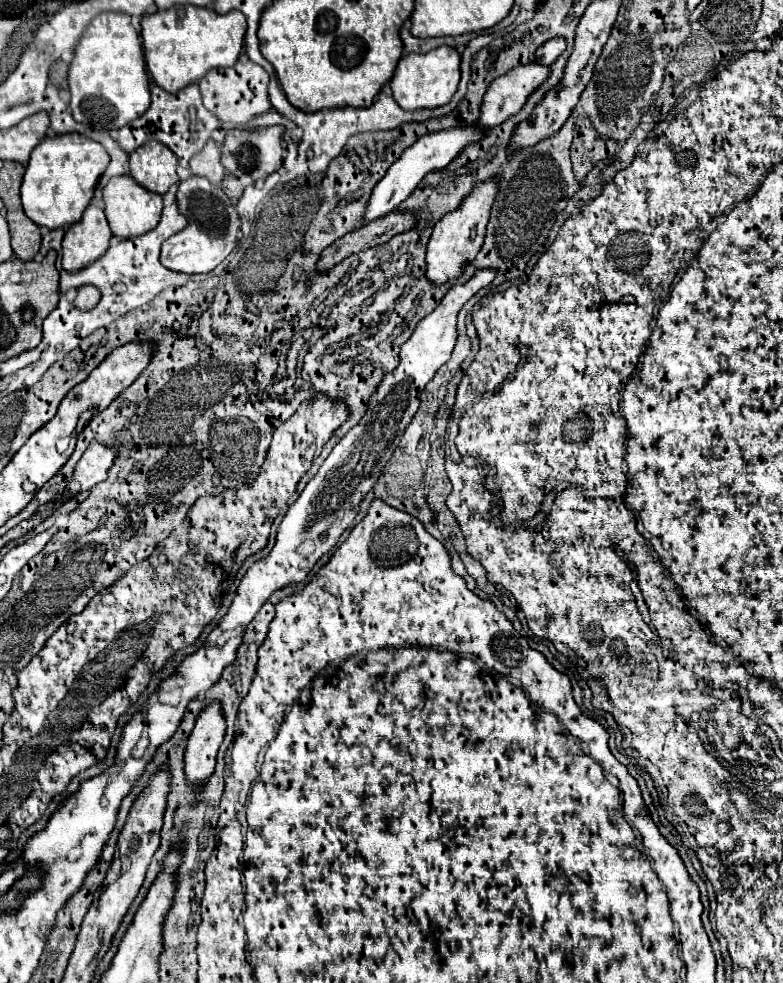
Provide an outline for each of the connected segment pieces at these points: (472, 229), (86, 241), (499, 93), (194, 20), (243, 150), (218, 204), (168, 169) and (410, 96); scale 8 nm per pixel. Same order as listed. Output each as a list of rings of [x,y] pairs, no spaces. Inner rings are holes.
[[[496,180],[476,184],[476,188],[462,202],[462,206],[456,212],[450,212],[448,216],[444,216],[434,226],[434,232],[428,242],[428,252],[426,252],[426,278],[434,286],[442,286],[442,284],[458,278],[464,272],[464,266],[470,264],[476,258],[476,254],[480,252],[484,234],[486,234],[486,224],[490,218],[492,200],[496,198],[496,192],[498,192]]]
[[[88,206],[84,218],[66,230],[62,240],[62,268],[76,272],[94,260],[98,260],[112,238],[104,212],[96,206]]]
[[[532,62],[500,76],[496,82],[490,84],[484,96],[478,124],[490,130],[512,118],[516,112],[524,108],[528,96],[550,78],[550,74],[550,66]]]
[[[174,6],[142,18],[142,46],[150,76],[166,92],[178,92],[192,82],[200,82],[212,68],[234,66],[246,34],[246,18],[232,10],[218,14],[212,8]]]
[[[270,126],[254,132],[228,130],[222,146],[222,166],[238,180],[262,180],[282,166],[282,126]]]
[[[190,176],[188,180],[178,184],[178,210],[188,220],[186,228],[180,234],[170,236],[160,250],[160,262],[184,274],[206,274],[212,272],[238,244],[240,238],[240,218],[224,194],[224,190],[202,176]]]
[[[150,140],[130,154],[130,176],[150,192],[166,194],[170,186],[178,184],[178,160],[170,148]]]
[[[440,46],[426,54],[404,54],[390,80],[390,88],[394,92],[394,100],[402,110],[422,110],[448,104],[448,100],[454,96],[458,88],[458,80],[460,54],[450,46]]]

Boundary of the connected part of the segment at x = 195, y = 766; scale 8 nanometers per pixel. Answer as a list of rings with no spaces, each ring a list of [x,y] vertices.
[[[218,702],[206,704],[196,718],[196,726],[186,746],[186,776],[190,782],[202,782],[214,772],[216,754],[226,734],[226,720]]]

